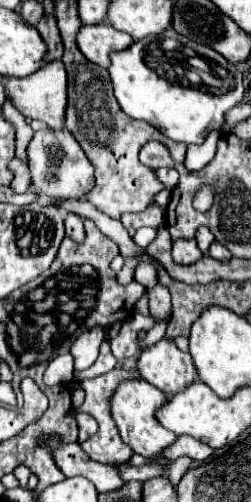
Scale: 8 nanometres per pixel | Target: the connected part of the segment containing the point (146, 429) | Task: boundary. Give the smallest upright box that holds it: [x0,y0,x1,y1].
[109,378,177,456]

